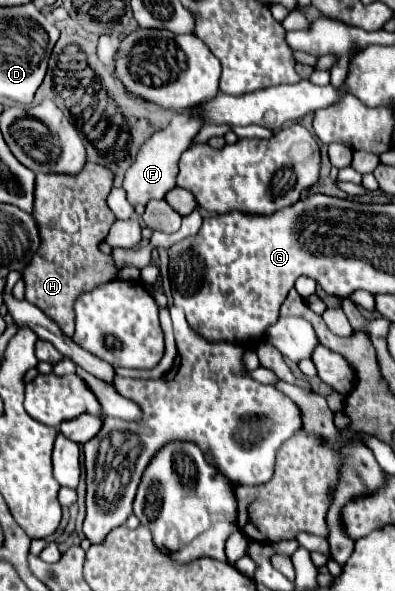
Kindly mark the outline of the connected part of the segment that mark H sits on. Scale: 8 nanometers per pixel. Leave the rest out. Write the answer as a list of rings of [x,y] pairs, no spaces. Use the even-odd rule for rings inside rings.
[[[90,161],[76,175],[36,175],[36,201],[32,215],[38,223],[42,245],[22,271],[22,279],[26,283],[26,299],[56,321],[66,337],[74,333],[74,299],[118,275],[112,257],[98,249],[106,239],[110,225],[116,221],[116,215],[106,205],[112,181],[114,173],[108,167]]]

